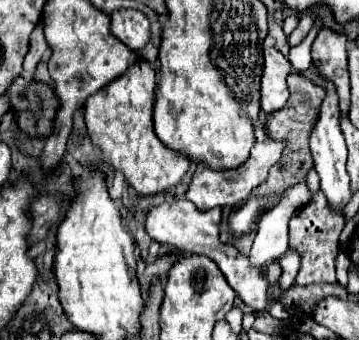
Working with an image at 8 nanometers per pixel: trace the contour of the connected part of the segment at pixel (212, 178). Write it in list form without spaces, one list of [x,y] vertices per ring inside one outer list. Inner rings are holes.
[[[264,141],[264,143],[256,143],[250,151],[250,159],[238,167],[238,169],[232,169],[232,171],[214,171],[214,169],[208,169],[204,165],[200,165],[192,177],[192,183],[188,187],[188,193],[186,197],[202,211],[208,211],[208,209],[214,209],[214,207],[226,207],[226,205],[238,205],[242,203],[242,199],[248,199],[250,197],[250,191],[258,185],[262,185],[266,181],[266,175],[270,171],[272,165],[276,165],[282,157],[282,151],[286,149],[286,143],[284,141]]]

